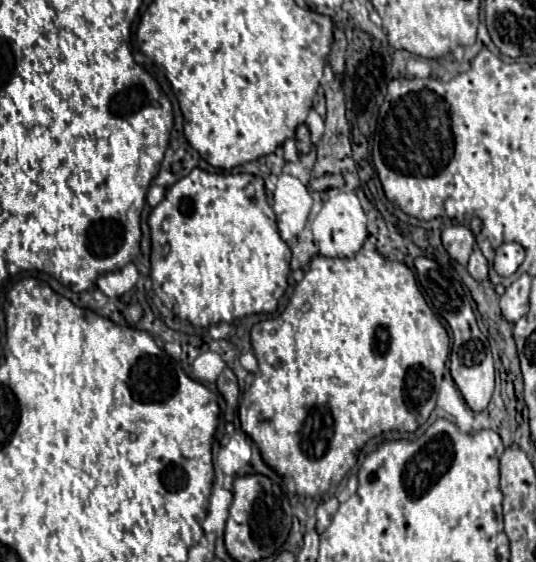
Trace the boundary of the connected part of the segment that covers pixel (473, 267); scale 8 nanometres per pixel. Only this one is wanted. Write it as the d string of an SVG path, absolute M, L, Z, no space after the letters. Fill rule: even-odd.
M479 248L473 250L473 254L471 254L471 258L469 258L467 270L469 270L469 274L471 274L475 280L479 280L479 282L481 282L481 280L487 280L487 270L489 270L489 266L487 266L487 260L485 260L485 256L481 254Z

